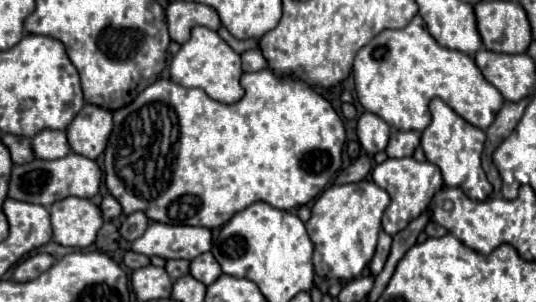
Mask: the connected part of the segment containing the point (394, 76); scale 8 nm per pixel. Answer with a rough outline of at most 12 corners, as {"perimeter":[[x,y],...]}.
{"perimeter":[[421,16],[355,56],[361,106],[425,130],[443,98],[481,130],[503,106],[473,56]]}

